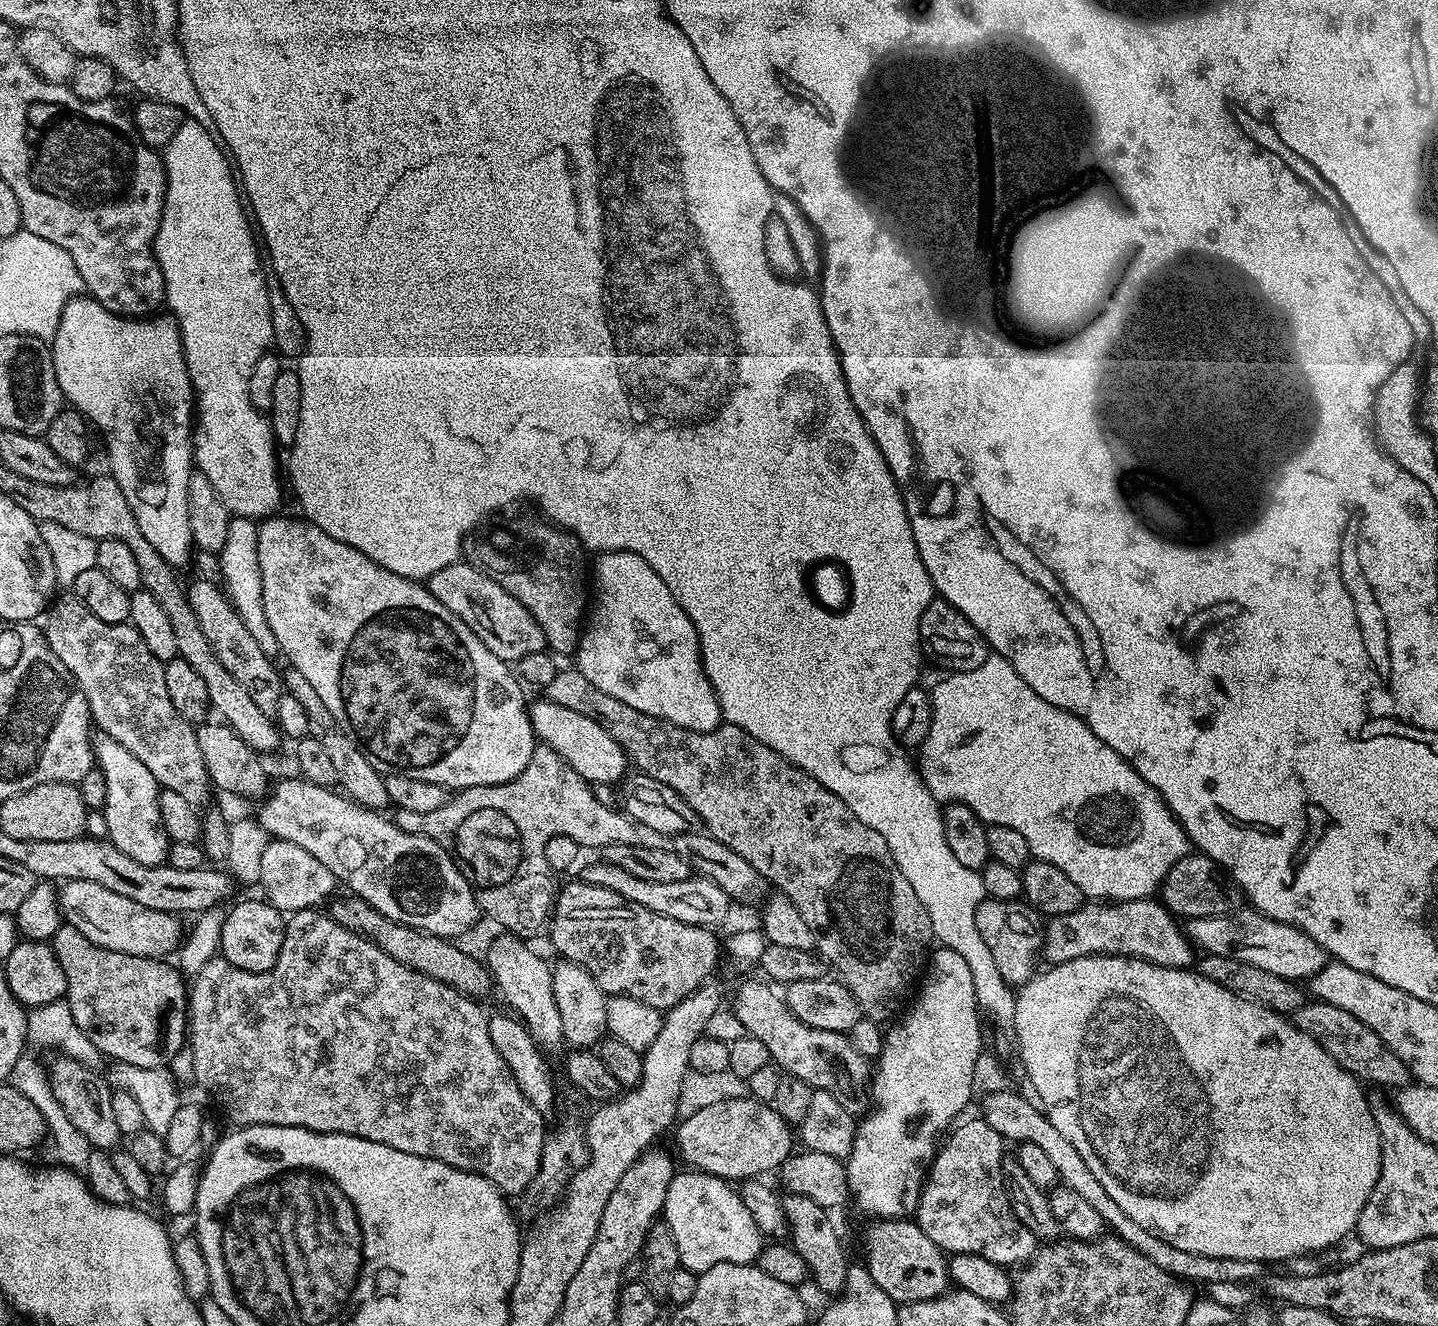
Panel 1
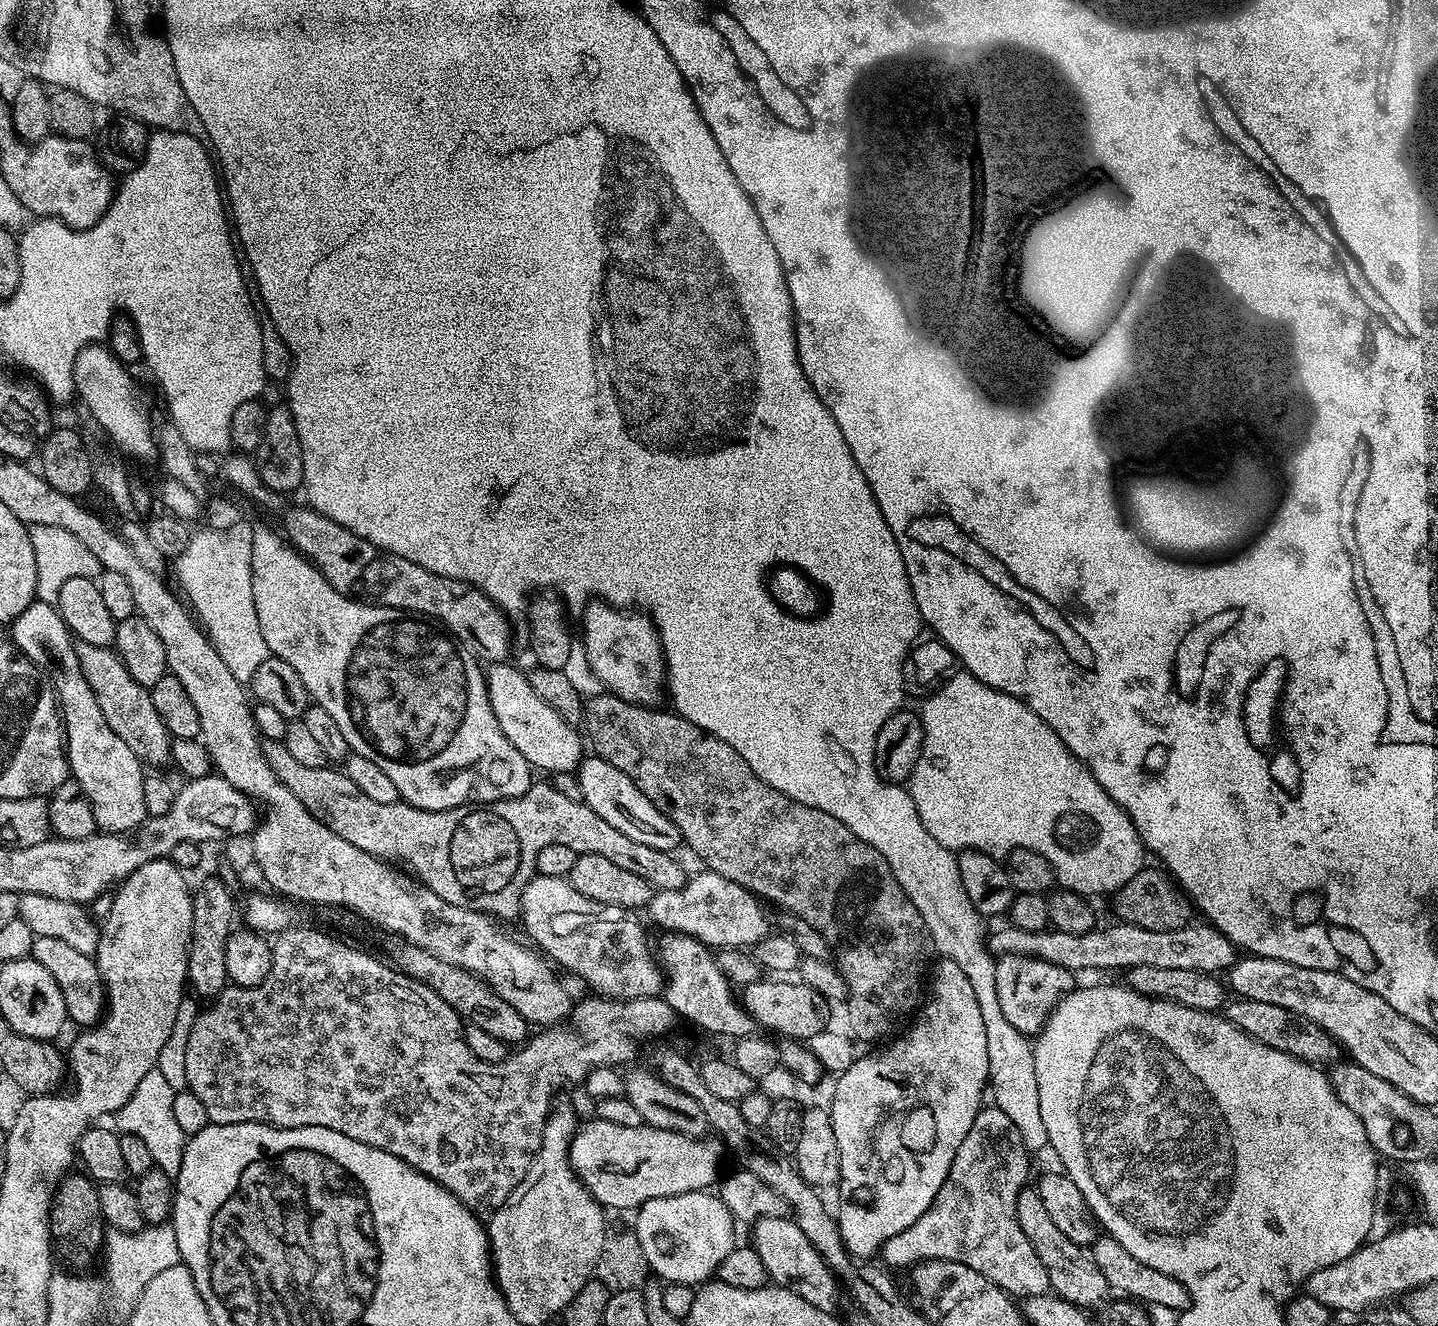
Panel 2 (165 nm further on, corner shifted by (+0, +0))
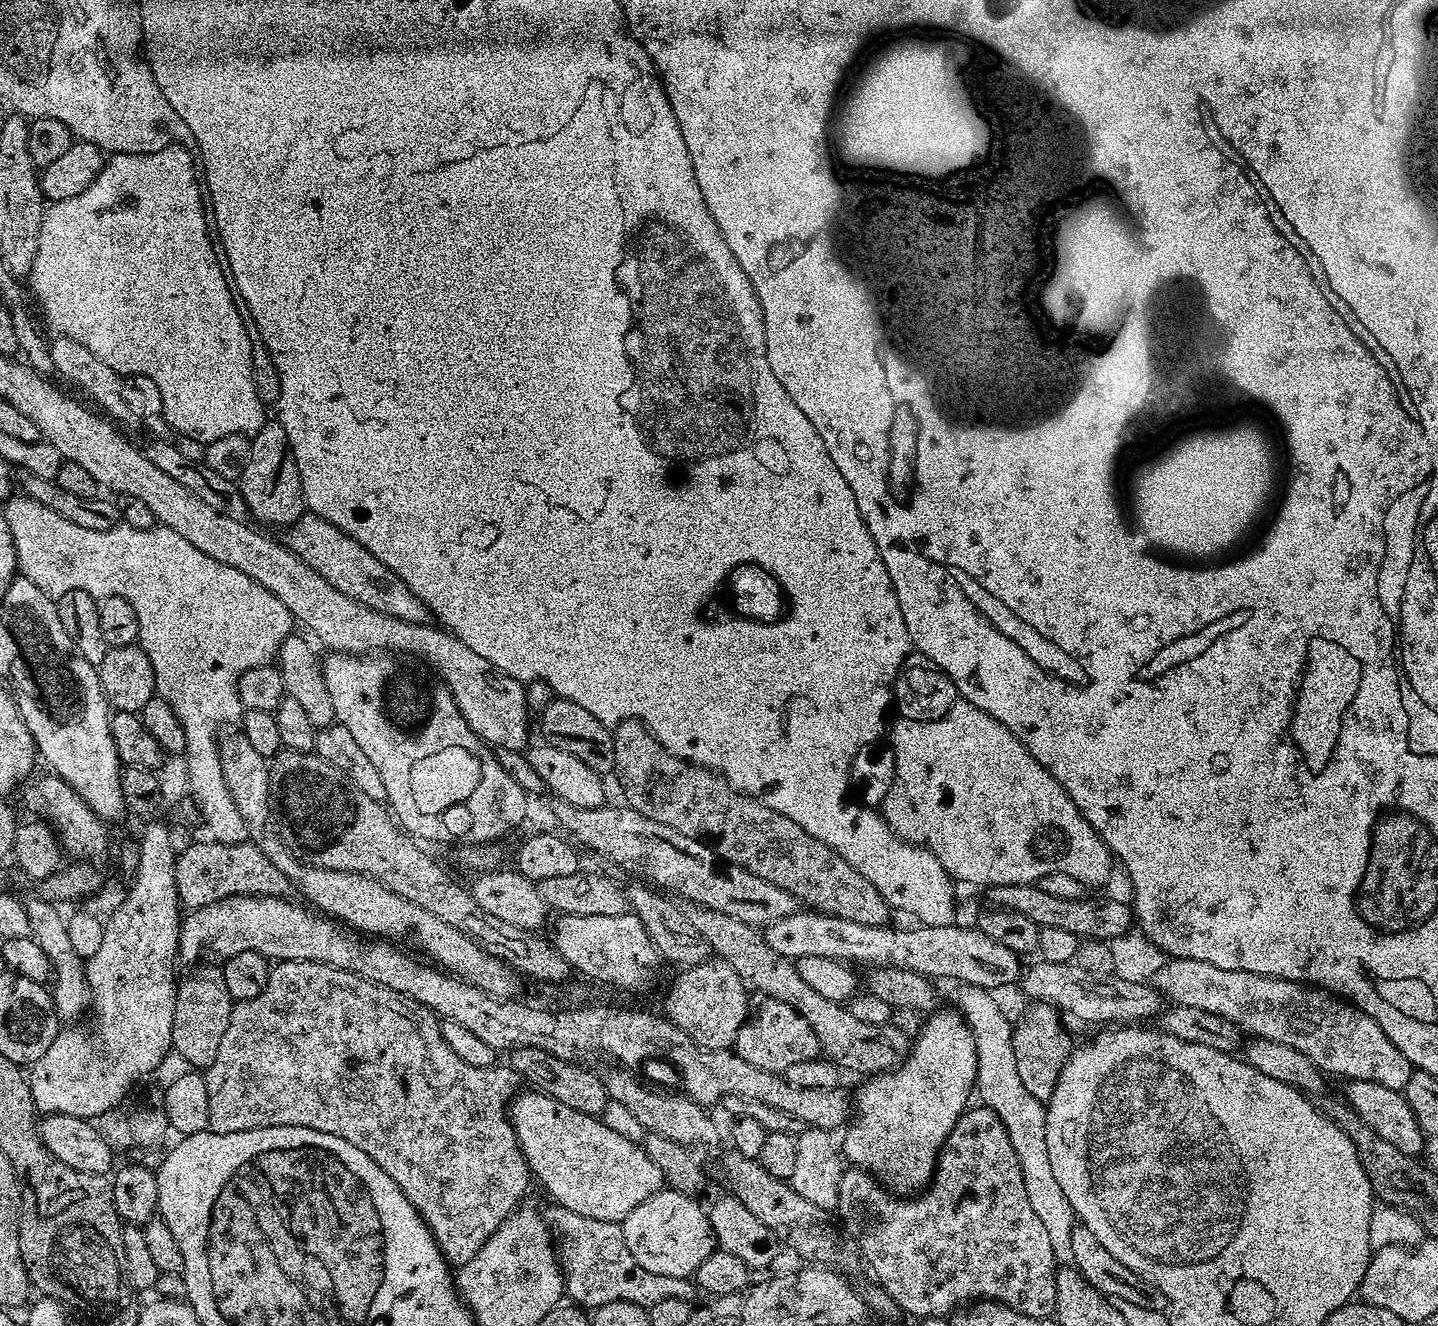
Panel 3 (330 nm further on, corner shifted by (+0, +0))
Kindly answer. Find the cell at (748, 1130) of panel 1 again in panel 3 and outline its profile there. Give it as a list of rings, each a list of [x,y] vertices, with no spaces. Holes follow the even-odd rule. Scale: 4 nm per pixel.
[[[535,1090],[523,1091],[512,1106],[512,1121],[516,1137],[520,1143],[526,1162],[528,1163],[528,1171],[536,1180],[553,1196],[555,1203],[566,1210],[574,1210],[574,1214],[582,1214],[590,1218],[598,1218],[599,1220],[615,1220],[623,1222],[630,1214],[630,1210],[634,1210],[642,1202],[646,1202],[646,1198],[650,1198],[655,1192],[661,1191],[665,1187],[664,1175],[662,1170],[658,1170],[658,1166],[654,1162],[650,1162],[650,1154],[646,1154],[646,1150],[639,1143],[632,1142],[628,1138],[622,1137],[617,1131],[610,1130],[601,1120],[600,1116],[587,1116],[578,1110],[574,1110],[570,1106],[562,1106],[562,1102],[558,1102],[554,1098],[544,1095],[542,1092]]]

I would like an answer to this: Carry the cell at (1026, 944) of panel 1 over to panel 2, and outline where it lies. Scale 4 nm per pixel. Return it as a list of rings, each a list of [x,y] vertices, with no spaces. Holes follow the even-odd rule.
[[[1002,956],[996,960],[994,970],[994,982],[998,986],[998,1003],[1002,1006],[1002,1015],[1014,1026],[1014,1030],[1021,1032],[1023,1036],[1035,1037],[1044,1028],[1048,1016],[1056,1008],[1056,1003],[1072,989],[1077,987],[1077,977],[1070,970],[1054,966],[1045,960],[1039,960],[1033,956]]]

